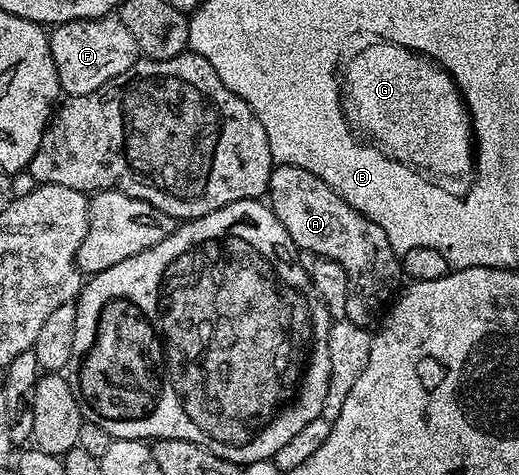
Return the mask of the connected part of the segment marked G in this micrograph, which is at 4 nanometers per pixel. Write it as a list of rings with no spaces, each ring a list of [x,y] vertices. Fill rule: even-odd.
[[[384,41],[370,43],[373,44],[363,48],[343,67],[343,78],[339,83],[341,110],[345,112],[349,126],[380,148],[389,158],[398,159],[400,163],[406,163],[418,172],[428,173],[430,176],[442,175],[445,179],[457,179],[465,174],[468,176],[475,167],[473,120],[465,108],[461,91],[448,71],[440,63],[433,62],[409,47],[400,47]]]

